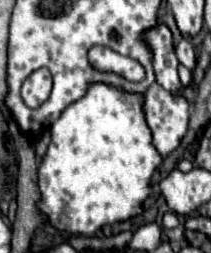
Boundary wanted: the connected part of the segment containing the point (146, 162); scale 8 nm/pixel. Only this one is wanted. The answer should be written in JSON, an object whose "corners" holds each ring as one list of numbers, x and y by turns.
{"corners":[[90,82,86,94,72,102,62,116,50,126,48,152,38,168,40,186,40,212,48,222,68,234,94,234,104,224,122,222,142,212,142,202,150,194,150,180,160,166,162,156,152,144,152,132,142,112,144,94,126,92,124,88]]}

